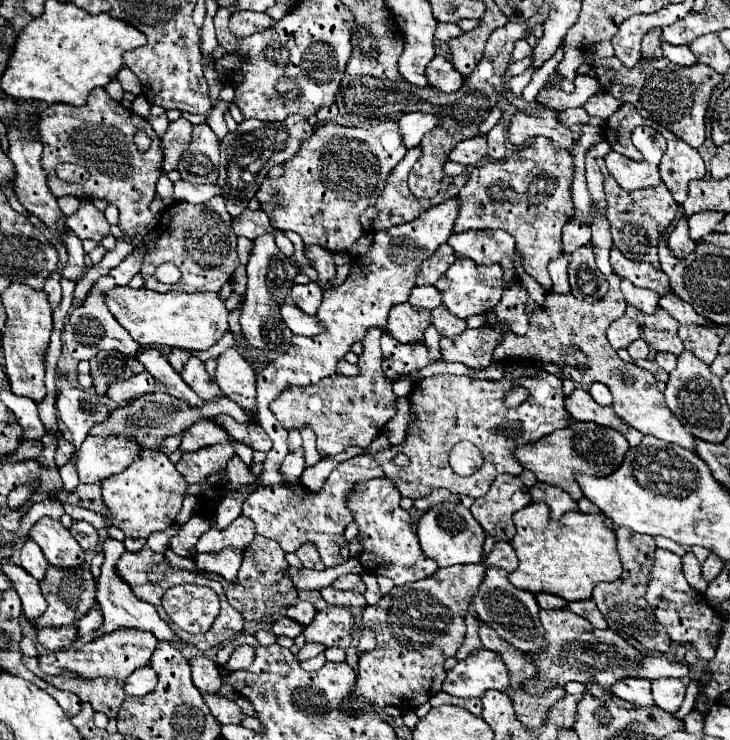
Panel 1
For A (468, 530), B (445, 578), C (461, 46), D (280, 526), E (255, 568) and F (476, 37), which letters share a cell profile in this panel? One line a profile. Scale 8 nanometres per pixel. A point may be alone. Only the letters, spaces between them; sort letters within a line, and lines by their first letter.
A
B
C F
D
E

